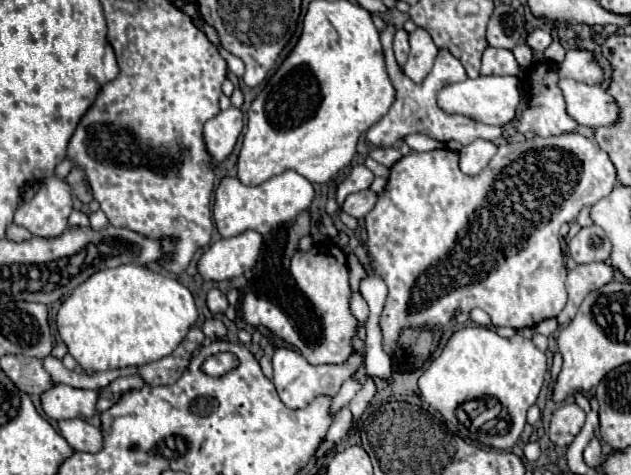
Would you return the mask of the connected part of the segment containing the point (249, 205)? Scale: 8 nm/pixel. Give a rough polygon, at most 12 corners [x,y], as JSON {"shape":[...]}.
{"shape":[[285,171],[259,187],[223,177],[221,237],[267,233],[311,207],[311,183]]}

